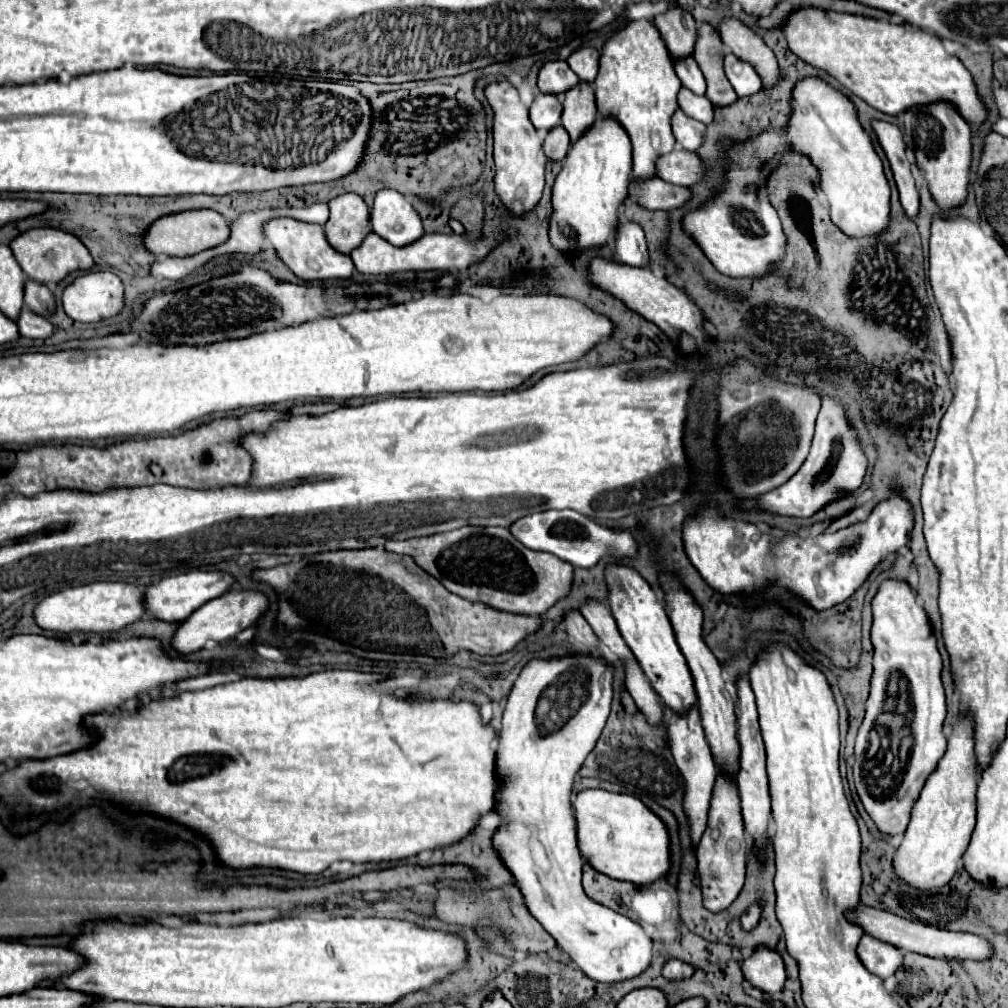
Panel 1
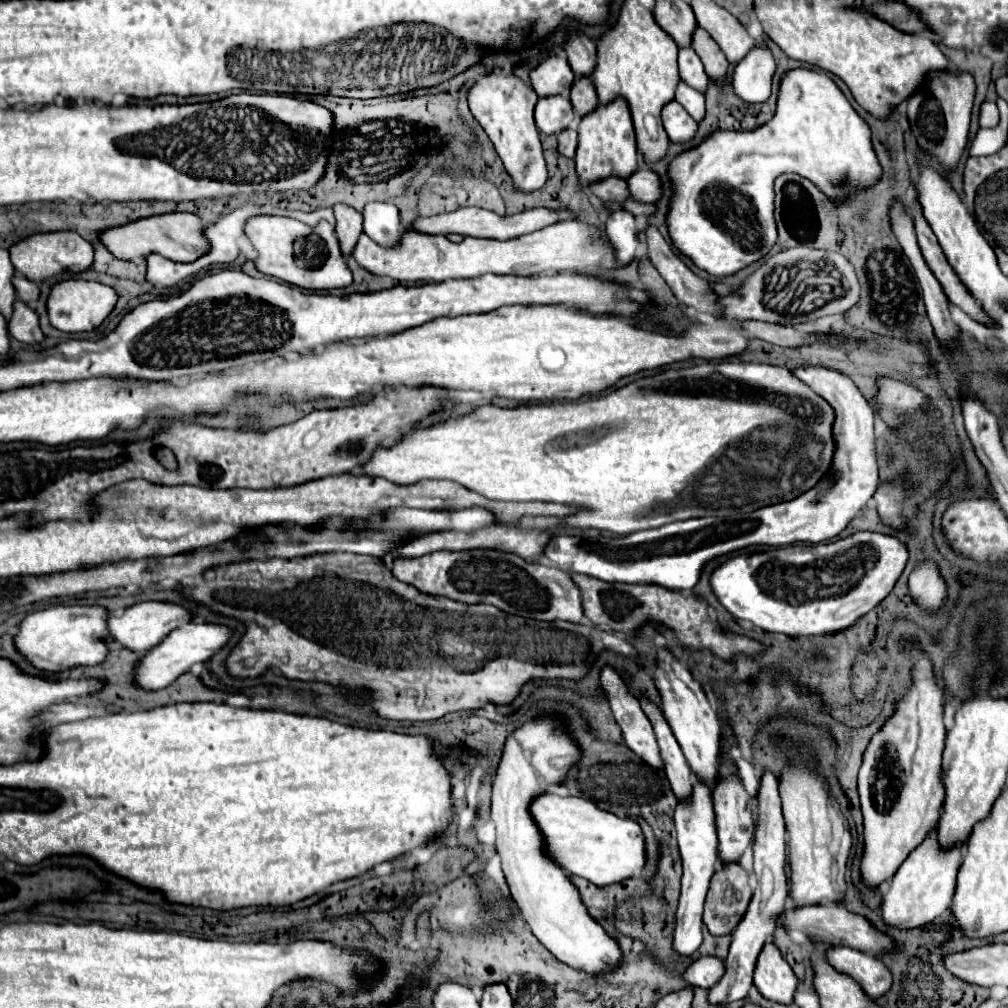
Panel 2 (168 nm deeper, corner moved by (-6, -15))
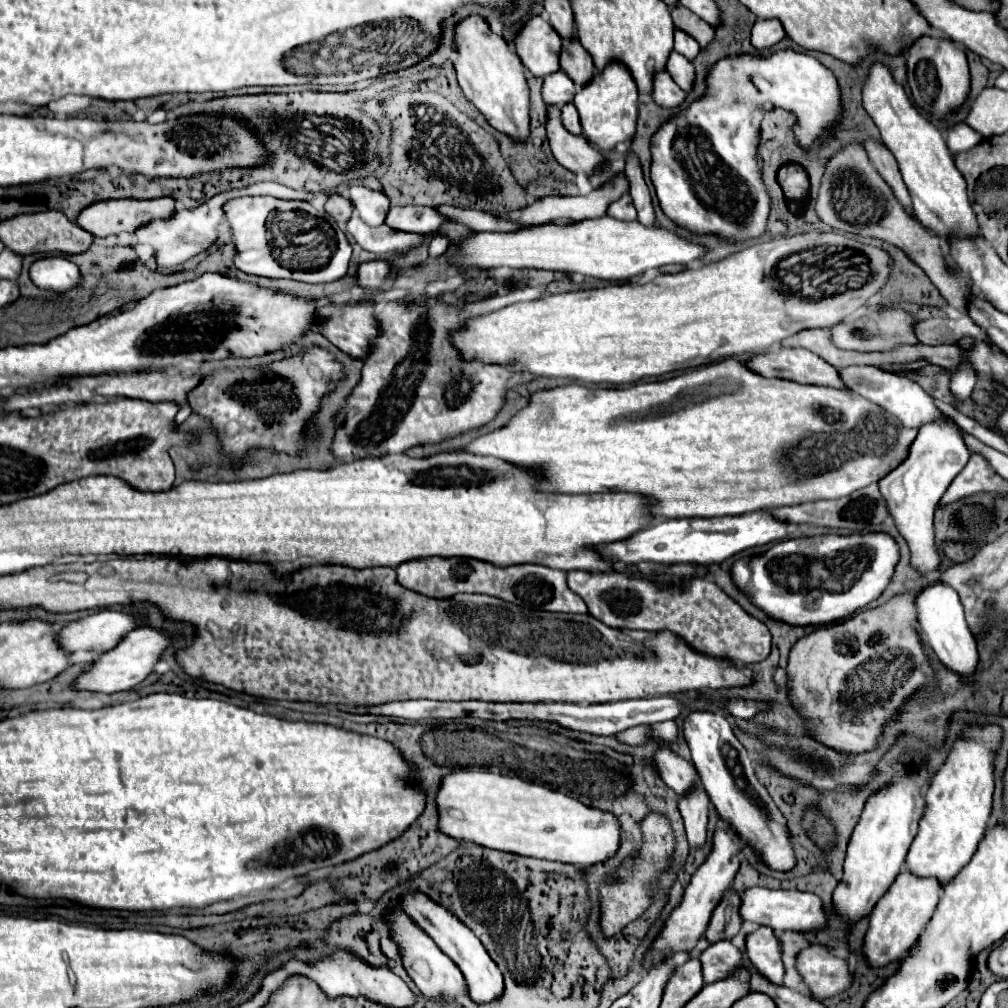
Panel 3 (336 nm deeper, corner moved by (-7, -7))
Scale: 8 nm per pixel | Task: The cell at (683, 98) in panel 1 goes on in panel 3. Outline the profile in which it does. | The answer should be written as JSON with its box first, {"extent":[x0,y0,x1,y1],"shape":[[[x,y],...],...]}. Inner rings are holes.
{"extent":[666,50,694,92],"shape":[[[676,50],[668,56],[666,70],[670,72],[670,76],[674,78],[674,82],[676,82],[684,92],[688,92],[688,90],[692,88],[692,82],[694,82],[692,62],[690,62],[690,60],[684,60],[684,56],[680,56]]]}

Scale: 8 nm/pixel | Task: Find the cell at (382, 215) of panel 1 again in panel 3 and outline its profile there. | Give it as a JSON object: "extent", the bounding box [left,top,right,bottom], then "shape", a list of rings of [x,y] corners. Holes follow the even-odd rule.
{"extent":[348,186,390,226],"shape":[[[350,186],[348,198],[356,210],[356,214],[368,224],[368,226],[380,226],[386,220],[386,214],[390,210],[390,200],[384,192],[370,190],[366,186]]]}

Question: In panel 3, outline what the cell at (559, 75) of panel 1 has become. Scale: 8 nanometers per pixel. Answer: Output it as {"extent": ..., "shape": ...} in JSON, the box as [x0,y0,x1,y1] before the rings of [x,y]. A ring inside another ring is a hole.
{"extent":[514,16,562,78],"shape":[[[542,16],[528,18],[524,28],[516,34],[514,46],[516,54],[532,76],[546,78],[548,74],[560,70],[558,58],[562,40]]]}

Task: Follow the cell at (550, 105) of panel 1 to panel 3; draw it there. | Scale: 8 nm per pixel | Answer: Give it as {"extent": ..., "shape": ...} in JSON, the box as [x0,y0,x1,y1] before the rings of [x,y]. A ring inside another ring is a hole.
{"extent":[542,72,578,106],"shape":[[[552,72],[552,76],[544,78],[544,86],[542,86],[542,98],[544,104],[556,104],[556,106],[564,106],[568,102],[574,100],[578,88],[576,84],[564,74],[564,72]]]}

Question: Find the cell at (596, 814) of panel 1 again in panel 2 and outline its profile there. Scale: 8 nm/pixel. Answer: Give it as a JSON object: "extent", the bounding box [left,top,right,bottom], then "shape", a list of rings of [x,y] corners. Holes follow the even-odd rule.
{"extent":[531,794,645,886],"shape":[[[557,794],[539,796],[531,804],[531,814],[547,840],[545,842],[547,854],[573,876],[581,876],[597,886],[611,886],[611,884],[627,882],[629,878],[633,878],[637,870],[645,868],[645,836],[641,826],[633,818],[621,818],[617,814],[605,812],[595,804],[591,804],[591,800],[583,800],[575,796],[557,796]]]}

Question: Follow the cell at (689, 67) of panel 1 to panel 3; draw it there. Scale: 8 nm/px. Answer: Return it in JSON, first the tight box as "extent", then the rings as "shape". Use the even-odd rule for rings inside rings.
{"extent":[674,28,700,60],"shape":[[[678,28],[674,30],[674,50],[680,52],[682,56],[686,56],[688,60],[694,60],[694,56],[698,54],[700,46],[696,44],[696,40],[692,40],[692,36],[688,36],[686,32],[680,32]]]}

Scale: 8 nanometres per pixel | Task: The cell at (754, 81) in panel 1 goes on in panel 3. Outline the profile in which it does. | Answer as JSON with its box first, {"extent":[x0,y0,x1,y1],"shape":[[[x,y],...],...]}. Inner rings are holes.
{"extent":[752,18,786,50],"shape":[[[770,18],[770,20],[756,20],[754,28],[752,28],[752,44],[758,50],[766,50],[772,48],[774,44],[778,44],[782,38],[786,36],[780,20]]]}

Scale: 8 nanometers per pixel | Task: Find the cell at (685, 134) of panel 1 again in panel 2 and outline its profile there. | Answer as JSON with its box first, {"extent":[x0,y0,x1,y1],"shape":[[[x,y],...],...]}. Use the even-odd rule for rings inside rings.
{"extent":[663,100,697,144],"shape":[[[673,100],[663,108],[663,126],[671,138],[671,142],[683,144],[695,138],[697,134],[697,122],[691,120],[691,116],[687,112],[683,112],[683,108]]]}

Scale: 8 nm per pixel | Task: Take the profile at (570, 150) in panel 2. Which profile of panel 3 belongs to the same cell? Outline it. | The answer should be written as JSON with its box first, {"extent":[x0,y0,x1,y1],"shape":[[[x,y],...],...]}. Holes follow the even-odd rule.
{"extent":[562,104,582,134],"shape":[[[564,104],[564,108],[562,108],[562,122],[564,122],[564,126],[572,134],[580,134],[582,132],[580,118],[578,118],[578,112],[576,112],[576,106],[574,104]]]}

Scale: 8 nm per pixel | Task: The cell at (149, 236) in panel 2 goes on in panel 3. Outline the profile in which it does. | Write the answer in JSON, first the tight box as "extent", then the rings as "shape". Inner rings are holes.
{"extent":[76,198,176,238],"shape":[[[156,198],[156,200],[100,200],[84,208],[76,218],[78,226],[96,238],[106,238],[110,234],[134,232],[140,224],[154,218],[168,218],[174,214],[176,200]]]}

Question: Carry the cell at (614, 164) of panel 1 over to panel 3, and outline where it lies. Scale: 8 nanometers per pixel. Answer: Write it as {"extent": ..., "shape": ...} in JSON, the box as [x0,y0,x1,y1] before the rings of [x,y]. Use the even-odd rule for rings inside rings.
{"extent":[574,64,638,150],"shape":[[[610,64],[604,72],[596,72],[594,78],[574,96],[574,106],[578,108],[584,134],[590,144],[600,150],[612,150],[616,144],[632,140],[636,132],[638,102],[637,85],[632,84],[632,76],[628,76],[628,68],[624,68],[624,64]]]}

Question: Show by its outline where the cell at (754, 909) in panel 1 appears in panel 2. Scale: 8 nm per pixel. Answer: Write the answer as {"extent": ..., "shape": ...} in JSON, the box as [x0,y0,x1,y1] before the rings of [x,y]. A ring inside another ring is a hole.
{"extent":[709,770,787,1004],"shape":[[[765,770],[759,784],[757,794],[757,826],[755,826],[755,838],[753,838],[753,872],[757,878],[757,886],[753,892],[753,898],[749,902],[749,908],[745,912],[745,918],[737,924],[733,932],[733,942],[729,948],[729,956],[725,960],[725,976],[709,990],[709,1002],[711,1004],[727,1004],[733,1000],[741,1000],[749,994],[753,986],[753,970],[759,952],[763,950],[767,938],[775,932],[775,916],[787,908],[787,874],[785,874],[785,824],[781,814],[781,798],[777,792],[777,778],[771,770]]]}

